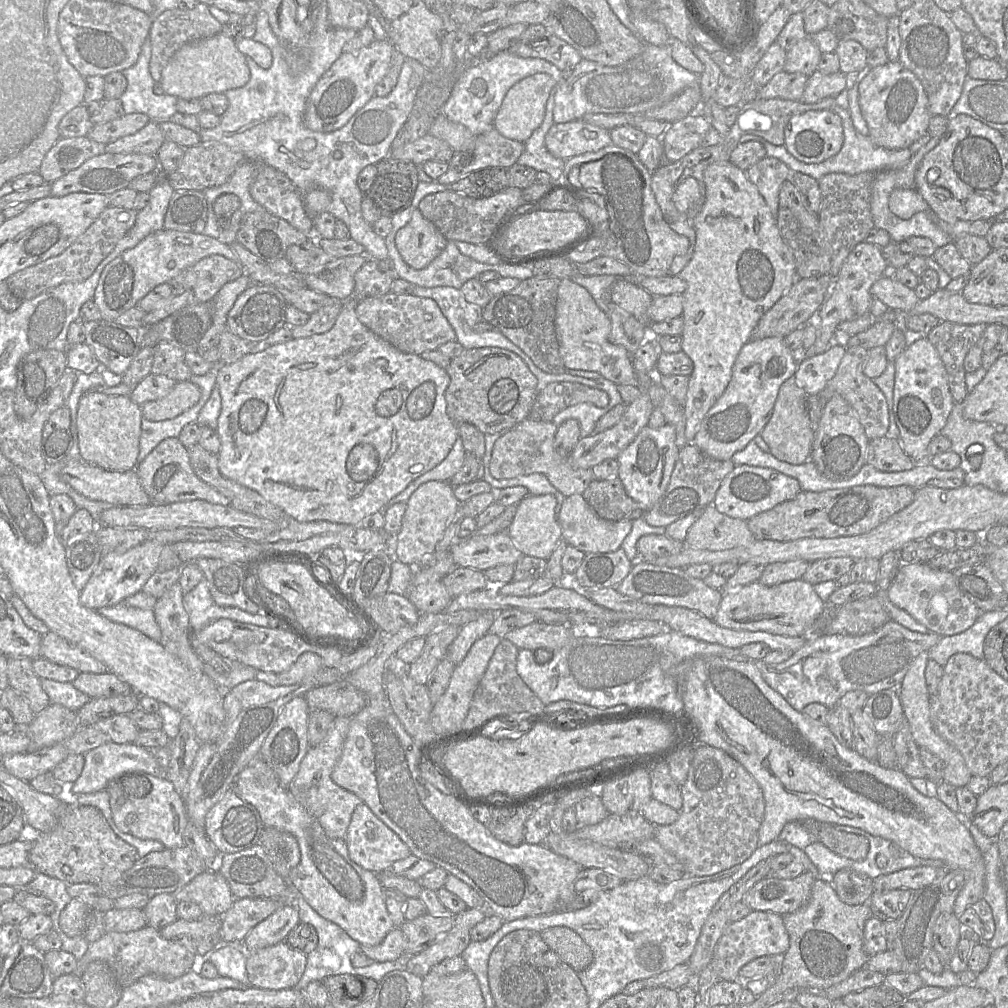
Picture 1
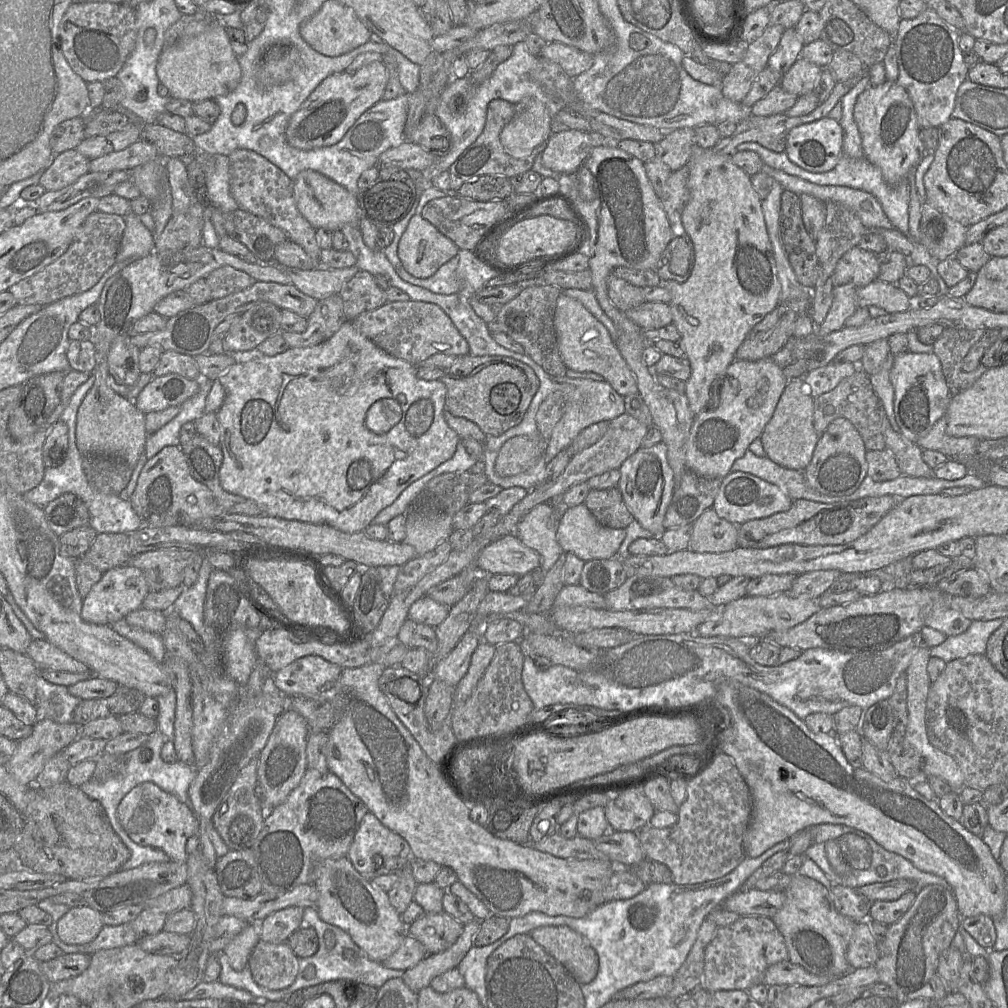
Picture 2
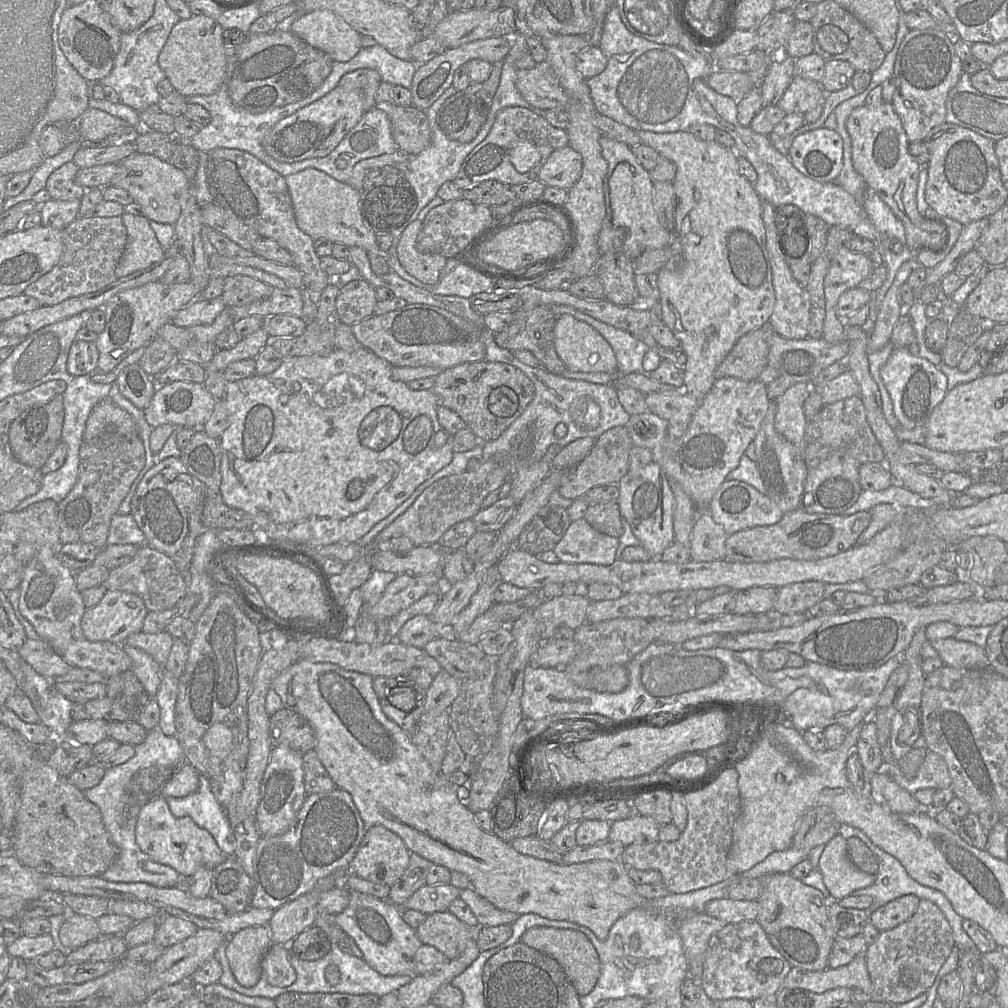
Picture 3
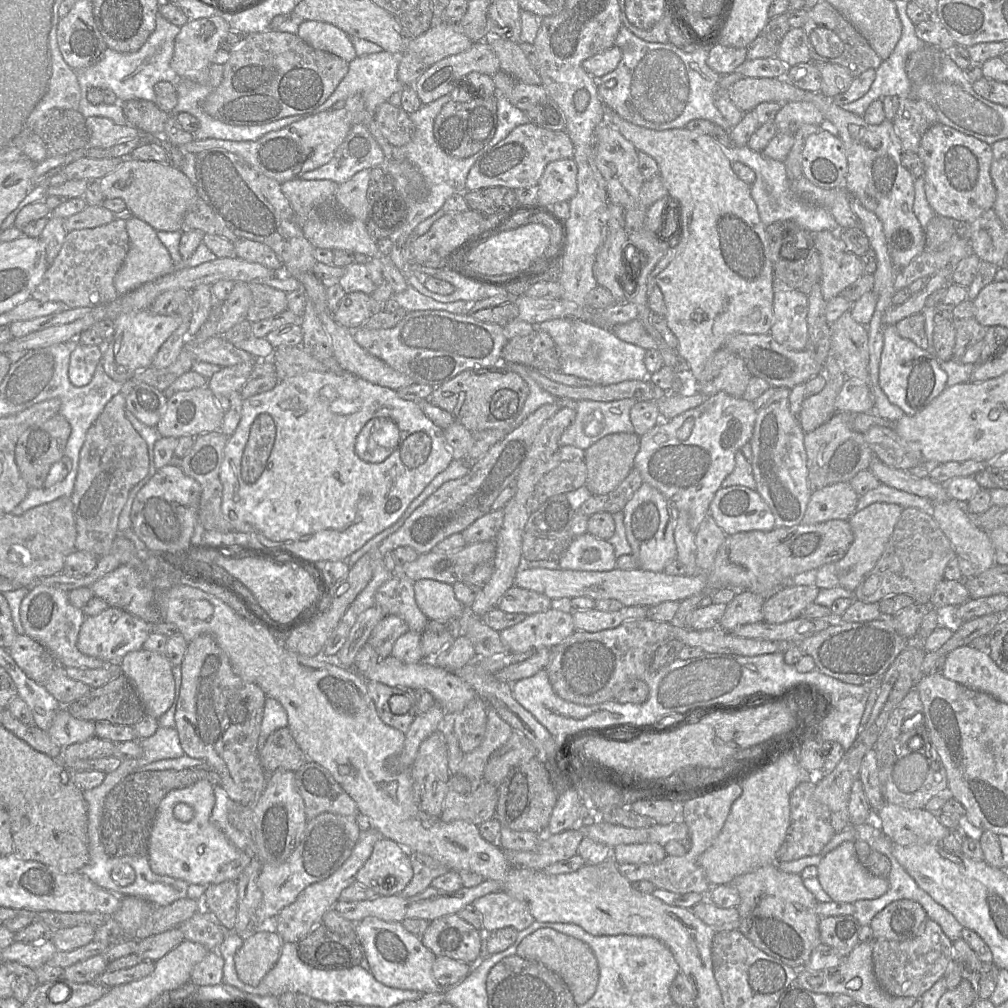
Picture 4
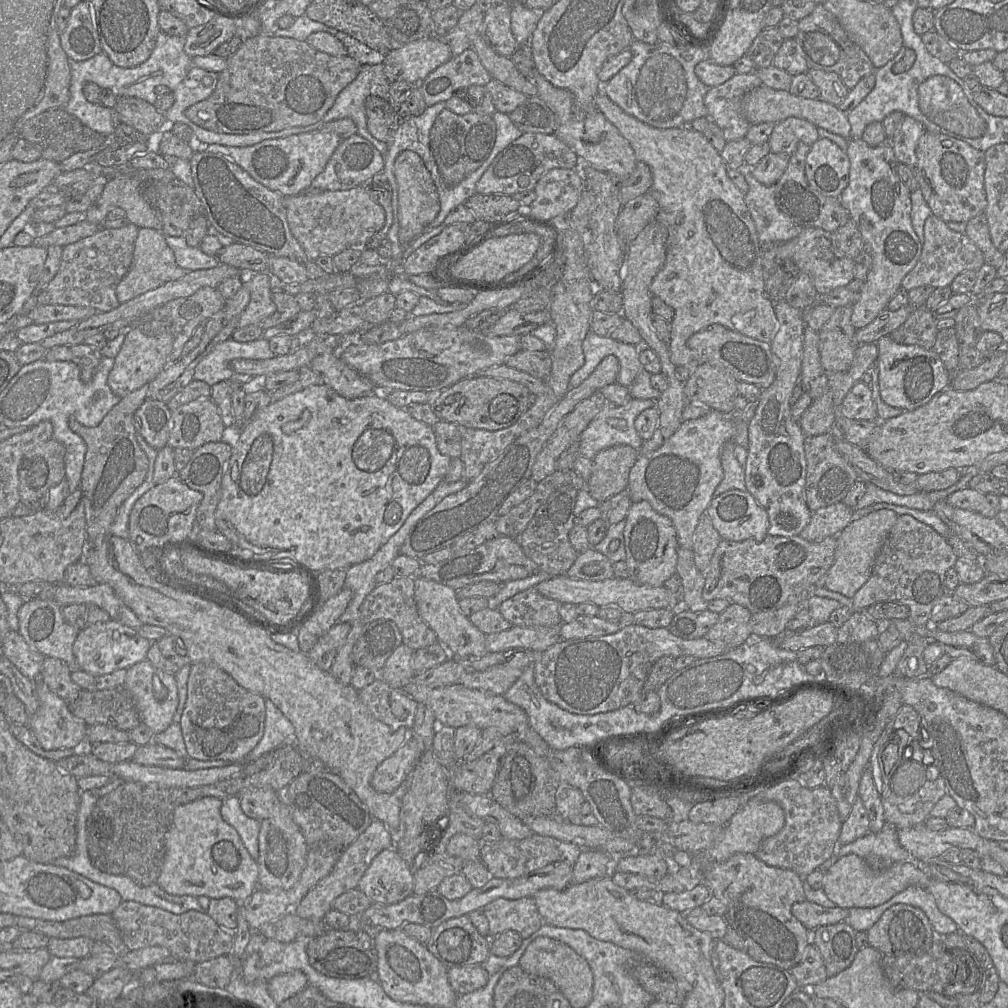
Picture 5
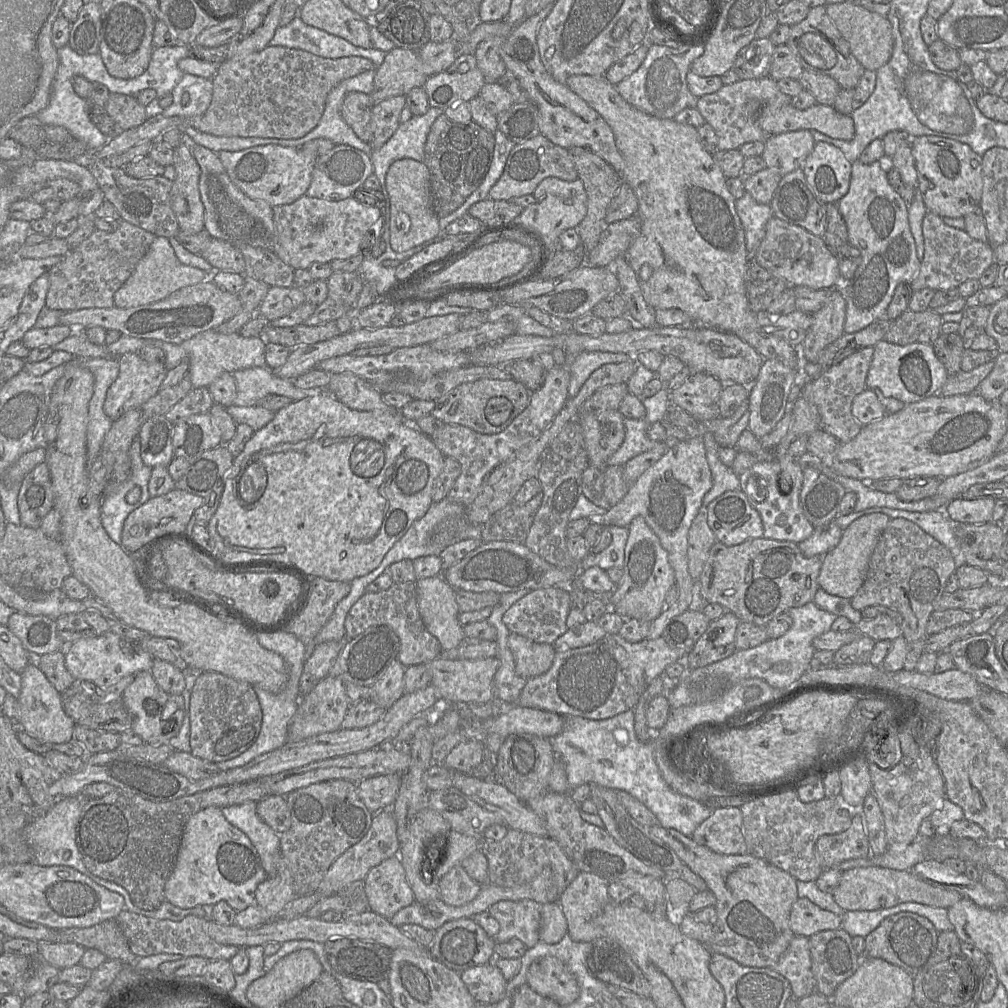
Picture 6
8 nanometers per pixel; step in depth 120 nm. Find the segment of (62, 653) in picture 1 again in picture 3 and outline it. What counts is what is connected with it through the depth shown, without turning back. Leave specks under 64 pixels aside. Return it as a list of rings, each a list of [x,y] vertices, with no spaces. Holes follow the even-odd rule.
[[[27,638],[18,653],[38,674],[50,680],[73,668],[42,638]]]

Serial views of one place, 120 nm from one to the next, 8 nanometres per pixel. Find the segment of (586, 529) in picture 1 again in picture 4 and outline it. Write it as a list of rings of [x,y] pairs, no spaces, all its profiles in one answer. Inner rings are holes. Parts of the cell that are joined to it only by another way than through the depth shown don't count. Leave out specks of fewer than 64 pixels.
[[[586,532],[574,537],[558,564],[566,570],[606,572],[616,568],[616,560],[614,547],[608,540]]]

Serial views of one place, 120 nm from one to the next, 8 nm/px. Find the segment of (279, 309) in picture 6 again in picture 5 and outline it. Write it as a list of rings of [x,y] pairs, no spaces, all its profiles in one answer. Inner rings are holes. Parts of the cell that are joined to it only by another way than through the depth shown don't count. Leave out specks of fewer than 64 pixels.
[[[267,272],[244,276],[243,286],[250,291],[250,302],[239,319],[239,328],[260,324],[276,311],[276,305],[271,298],[272,281]]]

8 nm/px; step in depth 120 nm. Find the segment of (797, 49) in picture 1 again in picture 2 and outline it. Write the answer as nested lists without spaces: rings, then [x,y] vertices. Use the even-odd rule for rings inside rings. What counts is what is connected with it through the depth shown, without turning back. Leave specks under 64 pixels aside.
[[[799,57],[784,74],[779,85],[786,92],[800,97],[815,90],[821,72],[822,68]]]

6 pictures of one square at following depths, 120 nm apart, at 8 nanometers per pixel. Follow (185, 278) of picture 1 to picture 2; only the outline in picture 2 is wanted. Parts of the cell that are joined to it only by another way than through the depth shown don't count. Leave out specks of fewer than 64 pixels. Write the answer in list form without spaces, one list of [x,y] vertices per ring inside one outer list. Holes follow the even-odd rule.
[[[222,266],[204,279],[211,289],[212,300],[249,288],[256,282],[247,273],[231,266]]]

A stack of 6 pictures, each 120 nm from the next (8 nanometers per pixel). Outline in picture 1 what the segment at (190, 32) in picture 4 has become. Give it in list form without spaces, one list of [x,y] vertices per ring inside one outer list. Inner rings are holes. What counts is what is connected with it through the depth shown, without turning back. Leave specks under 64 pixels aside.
[[[220,32],[179,48],[162,70],[159,84],[166,94],[178,99],[201,99],[211,93],[225,93],[243,87],[249,79],[246,56],[239,51],[233,39]]]

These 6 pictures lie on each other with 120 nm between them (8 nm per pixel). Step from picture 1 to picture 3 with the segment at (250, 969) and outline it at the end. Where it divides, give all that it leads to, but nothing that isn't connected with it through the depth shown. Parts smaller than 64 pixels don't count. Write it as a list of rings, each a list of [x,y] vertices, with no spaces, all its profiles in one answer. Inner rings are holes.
[[[273,944],[261,963],[262,975],[276,987],[288,987],[296,980],[296,972],[290,963],[289,945]]]

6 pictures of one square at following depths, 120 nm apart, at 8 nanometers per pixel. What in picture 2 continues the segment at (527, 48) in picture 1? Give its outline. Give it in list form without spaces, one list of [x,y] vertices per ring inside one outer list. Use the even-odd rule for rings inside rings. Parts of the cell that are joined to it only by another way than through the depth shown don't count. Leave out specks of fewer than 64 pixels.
[[[550,42],[540,56],[559,64],[571,78],[587,71],[594,63],[594,55],[560,42]]]

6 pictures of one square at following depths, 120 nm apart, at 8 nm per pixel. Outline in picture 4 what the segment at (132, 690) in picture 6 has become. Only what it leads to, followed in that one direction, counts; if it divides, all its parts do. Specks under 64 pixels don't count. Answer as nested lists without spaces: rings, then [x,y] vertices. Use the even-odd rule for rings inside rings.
[[[145,649],[127,653],[120,662],[122,674],[137,691],[145,713],[160,718],[172,705],[175,681],[172,664],[165,654]]]

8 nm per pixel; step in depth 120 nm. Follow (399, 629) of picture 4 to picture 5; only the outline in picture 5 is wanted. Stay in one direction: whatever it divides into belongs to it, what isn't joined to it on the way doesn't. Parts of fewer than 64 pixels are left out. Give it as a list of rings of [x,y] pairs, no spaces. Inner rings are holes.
[[[378,619],[364,625],[352,650],[354,666],[380,672],[393,651],[402,644],[402,634],[395,622]]]

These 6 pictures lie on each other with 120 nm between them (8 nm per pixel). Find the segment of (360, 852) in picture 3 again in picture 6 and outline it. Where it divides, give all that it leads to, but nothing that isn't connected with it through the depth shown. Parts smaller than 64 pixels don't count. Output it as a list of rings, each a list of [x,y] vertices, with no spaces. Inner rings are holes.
[[[399,855],[373,867],[364,879],[370,910],[387,920],[415,900]]]

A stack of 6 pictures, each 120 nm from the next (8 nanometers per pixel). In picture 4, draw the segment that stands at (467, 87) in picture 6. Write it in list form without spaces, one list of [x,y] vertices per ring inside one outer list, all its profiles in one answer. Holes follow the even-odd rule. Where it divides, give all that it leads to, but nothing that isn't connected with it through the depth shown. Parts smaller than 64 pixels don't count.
[[[482,40],[458,54],[430,66],[415,82],[414,88],[423,105],[450,94],[456,83],[471,72],[493,76],[500,62],[487,40]]]

